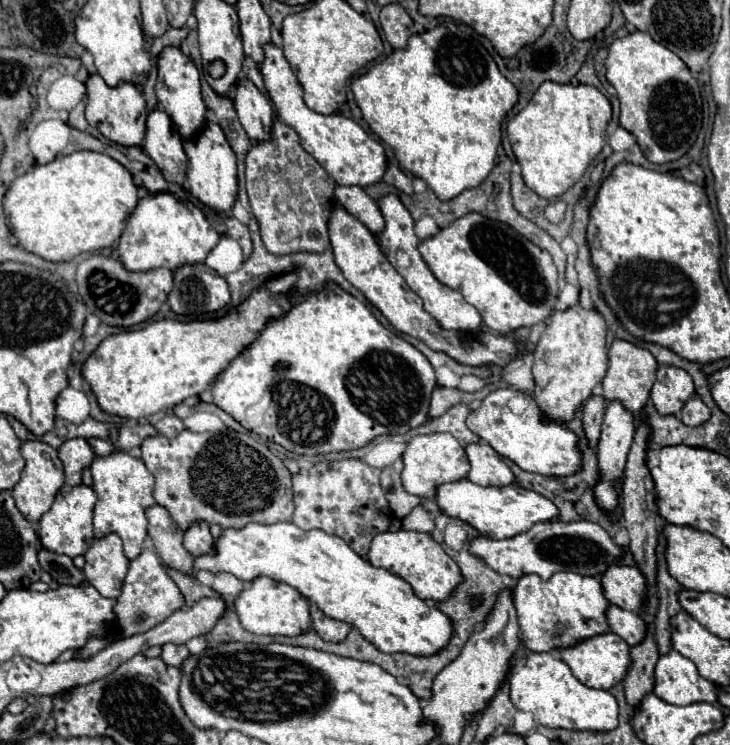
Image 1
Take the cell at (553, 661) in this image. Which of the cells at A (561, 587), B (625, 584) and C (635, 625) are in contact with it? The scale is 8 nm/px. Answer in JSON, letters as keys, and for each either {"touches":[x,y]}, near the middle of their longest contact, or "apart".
{"A":{"touches":[544,651]},"B":"apart","C":"apart"}

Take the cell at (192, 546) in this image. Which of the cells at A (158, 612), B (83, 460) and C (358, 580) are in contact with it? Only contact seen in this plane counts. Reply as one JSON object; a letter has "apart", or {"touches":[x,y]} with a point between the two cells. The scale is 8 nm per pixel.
{"A":"apart","B":"apart","C":{"touches":[206,552]}}

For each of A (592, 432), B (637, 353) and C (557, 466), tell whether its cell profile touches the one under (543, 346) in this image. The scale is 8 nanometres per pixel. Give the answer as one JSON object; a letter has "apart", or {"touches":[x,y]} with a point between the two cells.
{"A":{"touches":[585,401]},"B":{"touches":[607,363]},"C":{"touches":[545,415]}}

